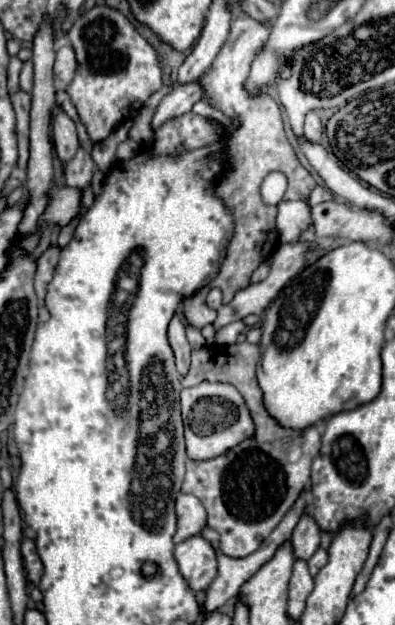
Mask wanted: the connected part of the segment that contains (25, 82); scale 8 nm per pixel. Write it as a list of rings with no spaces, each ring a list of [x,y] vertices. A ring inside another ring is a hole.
[[[28,60],[28,62],[24,62],[24,66],[22,66],[22,72],[20,72],[20,88],[24,90],[24,92],[28,92],[30,94],[30,90],[32,90],[32,62]]]

